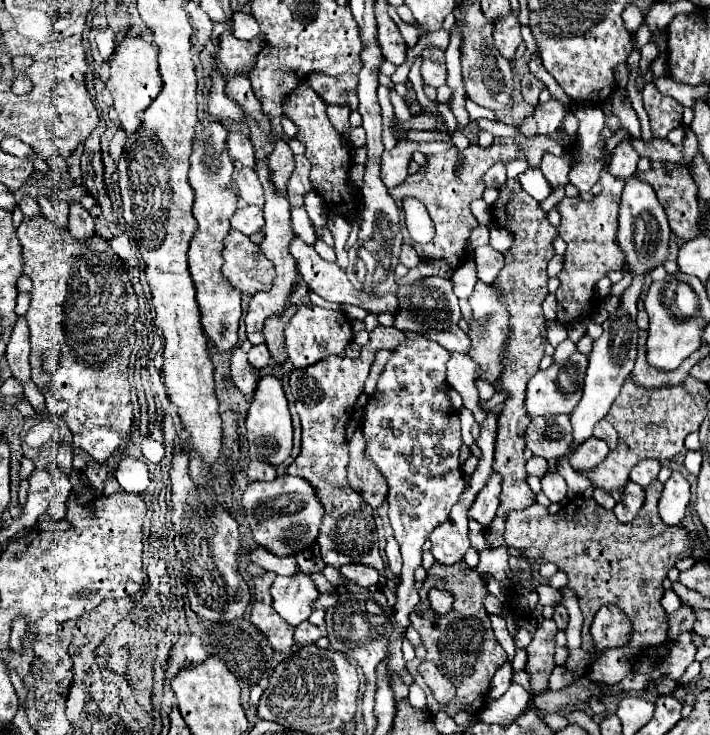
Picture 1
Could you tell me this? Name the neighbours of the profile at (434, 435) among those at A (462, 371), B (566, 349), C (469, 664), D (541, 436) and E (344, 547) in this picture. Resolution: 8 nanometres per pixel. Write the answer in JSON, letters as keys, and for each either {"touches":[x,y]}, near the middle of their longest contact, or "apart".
{"A":{"touches":[446,371]},"B":"apart","C":{"touches":[413,607]},"D":"apart","E":{"touches":[398,343]}}

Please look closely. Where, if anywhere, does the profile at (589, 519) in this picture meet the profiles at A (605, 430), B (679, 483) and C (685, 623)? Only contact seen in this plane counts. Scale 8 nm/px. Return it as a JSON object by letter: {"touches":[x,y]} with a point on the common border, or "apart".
{"A":"apart","B":{"touches":[659,514]},"C":{"touches":[667,628]}}

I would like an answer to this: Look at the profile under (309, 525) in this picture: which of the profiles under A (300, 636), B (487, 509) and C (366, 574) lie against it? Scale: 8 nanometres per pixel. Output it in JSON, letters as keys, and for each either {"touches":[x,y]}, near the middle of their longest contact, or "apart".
{"A":"apart","B":"apart","C":"apart"}

